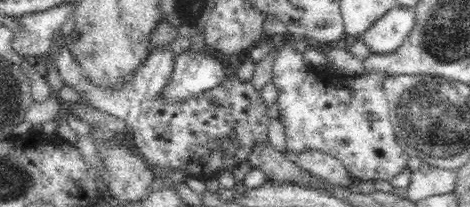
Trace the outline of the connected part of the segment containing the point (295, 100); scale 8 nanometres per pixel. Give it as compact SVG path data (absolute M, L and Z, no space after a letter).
M293 37L283 40L272 66L273 84L278 92L278 119L284 127L286 146L297 153L317 149L339 159L345 168L360 180L390 181L393 176L407 168L409 154L397 142L391 120L391 109L382 89L384 74L364 72L349 80L345 76L334 76L314 66L308 65L302 59L302 53L293 47Z

